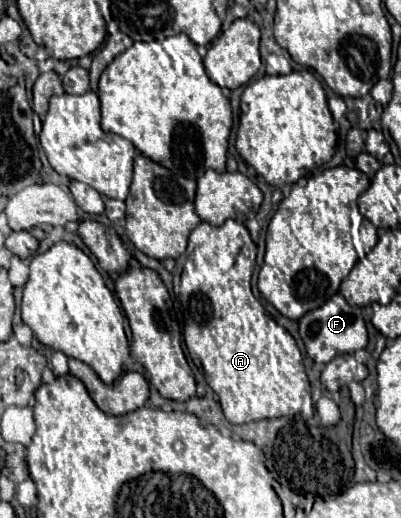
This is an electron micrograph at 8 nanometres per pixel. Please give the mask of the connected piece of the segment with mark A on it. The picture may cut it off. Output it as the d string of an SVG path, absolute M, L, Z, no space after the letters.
M226 220L222 226L202 222L192 230L188 238L188 248L182 256L176 258L176 268L172 274L174 294L182 304L184 342L188 354L204 374L210 388L218 394L224 416L230 424L246 424L264 418L296 414L302 418L312 418L314 402L310 398L310 382L302 364L298 344L286 328L270 318L266 308L254 298L250 290L256 255L256 244L242 222Z

